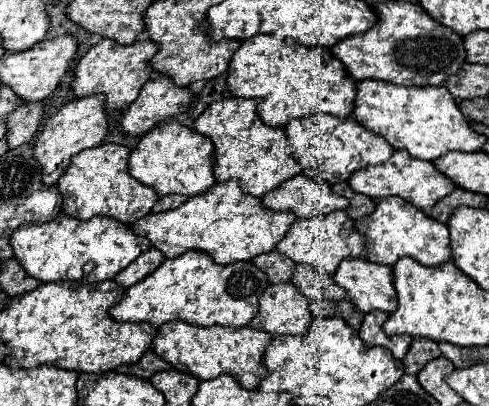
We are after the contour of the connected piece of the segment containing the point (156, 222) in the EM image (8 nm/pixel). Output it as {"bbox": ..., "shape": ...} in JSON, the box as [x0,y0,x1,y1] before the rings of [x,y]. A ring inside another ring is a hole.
{"bbox":[131,180,295,264],"shape":[[[235,180],[215,184],[201,196],[189,198],[171,212],[147,214],[131,224],[139,236],[147,236],[165,258],[177,258],[187,250],[209,254],[217,264],[231,264],[235,260],[251,260],[257,254],[271,252],[275,244],[287,234],[295,216],[291,212],[267,212],[259,208],[259,198],[243,194]]]}

